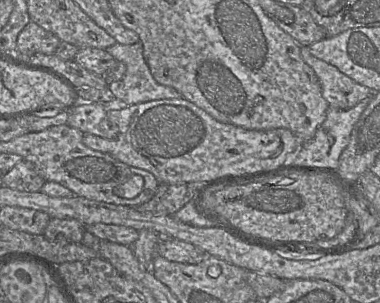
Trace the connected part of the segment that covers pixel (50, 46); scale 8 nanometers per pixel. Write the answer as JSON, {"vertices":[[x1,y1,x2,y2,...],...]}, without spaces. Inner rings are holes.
{"vertices":[[30,21,18,35,16,50,23,56,35,53,51,55,56,52,59,43,56,35]]}

